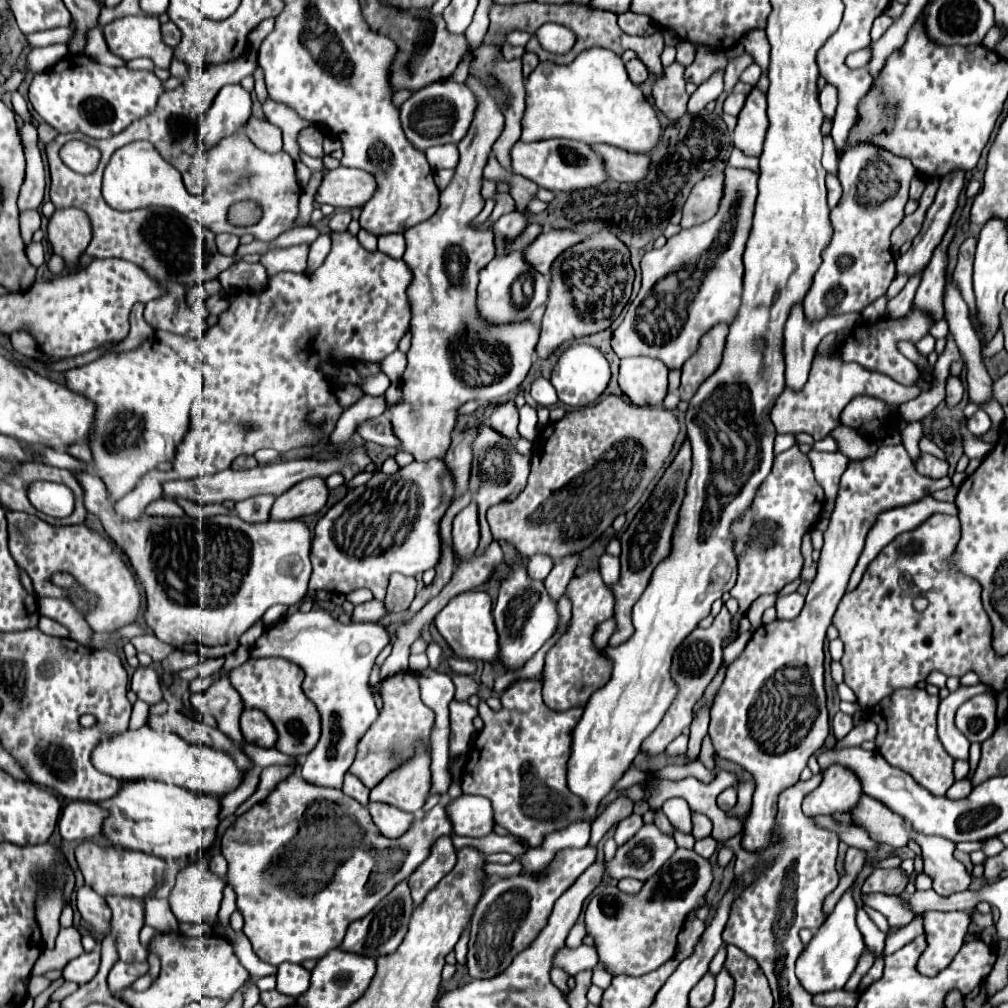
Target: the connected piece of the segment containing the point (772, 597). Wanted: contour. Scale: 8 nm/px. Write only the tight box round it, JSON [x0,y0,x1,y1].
[746,592,777,632]

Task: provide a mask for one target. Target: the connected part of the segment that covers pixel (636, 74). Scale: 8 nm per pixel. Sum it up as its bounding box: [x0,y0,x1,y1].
[627,59,647,85]

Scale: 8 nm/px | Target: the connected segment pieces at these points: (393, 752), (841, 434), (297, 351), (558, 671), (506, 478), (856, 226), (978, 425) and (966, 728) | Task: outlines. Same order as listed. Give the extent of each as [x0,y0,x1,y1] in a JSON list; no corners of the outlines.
[[349,671,435,789],[829,427,878,461],[157,233,411,477],[543,569,615,711],[469,427,529,557],[803,141,915,323],[967,411,991,435],[955,693,997,743]]

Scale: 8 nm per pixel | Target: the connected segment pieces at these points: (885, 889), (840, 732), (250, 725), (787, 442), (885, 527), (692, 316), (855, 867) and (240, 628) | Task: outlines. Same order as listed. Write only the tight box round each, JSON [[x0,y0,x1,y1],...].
[[861,869,907,895],[831,711,855,737],[241,709,277,749],[775,433,795,455],[846,497,957,593],[611,167,759,369],[823,847,865,915],[75,473,311,655]]

